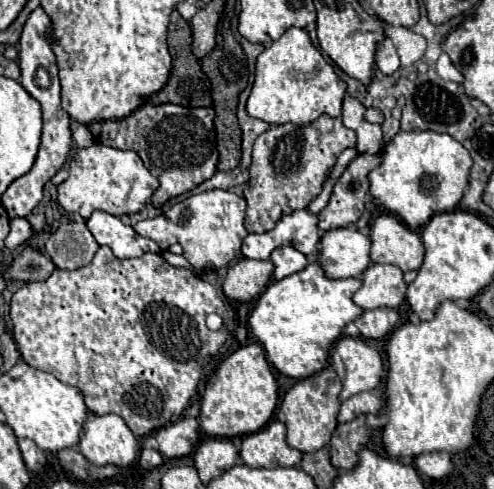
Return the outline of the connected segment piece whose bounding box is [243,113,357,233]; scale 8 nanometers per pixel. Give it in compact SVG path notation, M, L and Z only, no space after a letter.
M325 113L309 125L301 125L301 127L291 125L291 123L289 125L277 125L277 127L271 127L269 131L265 131L263 135L259 135L255 145L253 145L253 161L249 167L251 179L243 187L243 195L247 201L247 217L245 217L247 231L249 233L267 233L275 227L279 217L293 213L297 209L307 209L307 205L321 193L321 185L327 179L327 175L331 173L337 157L347 147L355 147L355 143L357 143L355 131L347 129L341 123L341 117L333 119Z

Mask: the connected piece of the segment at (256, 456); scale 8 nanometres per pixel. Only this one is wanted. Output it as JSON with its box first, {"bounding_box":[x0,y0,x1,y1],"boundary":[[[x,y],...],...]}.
{"bounding_box":[241,419,303,467],"boundary":[[[273,419],[261,431],[251,433],[241,443],[241,459],[249,467],[295,467],[303,453],[289,447],[287,427]]]}

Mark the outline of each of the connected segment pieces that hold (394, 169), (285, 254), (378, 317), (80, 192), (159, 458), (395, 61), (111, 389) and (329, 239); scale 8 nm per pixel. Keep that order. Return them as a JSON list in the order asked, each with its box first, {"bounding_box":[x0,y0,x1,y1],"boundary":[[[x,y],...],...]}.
[{"bounding_box":[369,131,473,229],"boundary":[[[435,131],[399,133],[393,137],[391,143],[387,143],[381,157],[383,157],[381,165],[375,167],[369,175],[369,181],[371,181],[369,191],[387,211],[397,215],[411,229],[419,229],[419,227],[427,225],[427,221],[435,213],[453,211],[459,205],[459,201],[465,193],[465,187],[469,183],[469,169],[473,165],[469,151],[457,139],[453,139],[451,135],[445,135],[445,133],[435,133]]]},{"bounding_box":[271,245,309,279],"boundary":[[[285,245],[285,247],[279,247],[271,253],[271,261],[275,263],[275,279],[283,279],[283,277],[289,277],[291,273],[299,273],[303,271],[309,261],[303,253],[299,253],[293,245]]]},{"bounding_box":[355,307,399,339],"boundary":[[[383,307],[383,309],[365,311],[355,321],[355,325],[359,327],[359,331],[365,339],[383,339],[385,335],[389,335],[395,329],[397,321],[399,321],[399,313],[395,309]]]},{"bounding_box":[57,143,159,219],"boundary":[[[93,143],[87,149],[77,149],[71,157],[71,173],[65,183],[57,187],[59,205],[67,213],[79,213],[83,219],[89,219],[95,209],[107,211],[115,217],[131,215],[141,211],[149,201],[159,181],[145,169],[143,161],[135,151],[113,149],[101,143]]]},{"bounding_box":[139,449,163,469],"boundary":[[[141,449],[139,453],[139,465],[143,469],[155,469],[163,463],[163,455],[157,449]]]},{"bounding_box":[377,39,399,75],"boundary":[[[383,39],[377,51],[377,65],[383,75],[393,75],[399,69],[399,55],[391,43],[391,39]]]},{"bounding_box":[11,247,227,437],"boundary":[[[99,247],[93,261],[77,271],[65,271],[65,269],[53,269],[53,273],[45,279],[45,281],[35,281],[35,283],[25,283],[17,293],[13,293],[11,299],[11,321],[13,321],[13,337],[15,343],[21,351],[21,357],[25,363],[29,363],[35,369],[47,371],[51,375],[55,375],[59,381],[77,387],[83,395],[85,395],[85,405],[89,407],[89,411],[93,411],[95,415],[107,415],[107,413],[115,413],[119,417],[123,417],[123,421],[129,425],[129,429],[135,433],[135,437],[145,437],[155,433],[157,429],[161,429],[163,425],[169,425],[173,421],[177,421],[183,413],[183,409],[187,407],[189,399],[193,397],[193,393],[197,391],[197,383],[201,379],[201,371],[205,367],[205,363],[221,349],[221,345],[225,343],[227,337],[227,329],[219,329],[219,331],[209,331],[205,325],[205,317],[209,313],[217,313],[217,315],[225,315],[225,305],[219,299],[215,287],[203,279],[199,279],[197,275],[193,275],[187,269],[179,269],[179,267],[171,267],[159,253],[145,253],[137,259],[119,259],[111,253],[111,249],[107,247]]]},{"bounding_box":[319,227,371,279],"boundary":[[[343,227],[323,233],[319,243],[319,257],[323,271],[333,279],[361,277],[371,263],[371,239],[355,227]]]}]

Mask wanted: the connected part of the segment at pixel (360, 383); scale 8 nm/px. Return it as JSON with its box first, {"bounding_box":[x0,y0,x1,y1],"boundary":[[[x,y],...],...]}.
{"bounding_box":[331,337,383,399],"boundary":[[[343,337],[331,351],[333,369],[337,371],[343,391],[341,399],[375,389],[383,379],[383,357],[361,337]]]}

